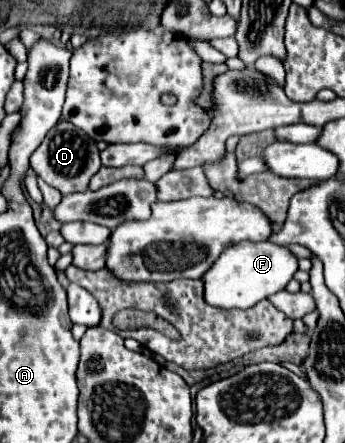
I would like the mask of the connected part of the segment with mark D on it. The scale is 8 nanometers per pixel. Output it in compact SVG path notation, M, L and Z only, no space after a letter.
M60 120L46 134L46 140L38 146L38 150L32 154L30 166L42 180L46 180L50 186L58 188L66 196L66 194L72 194L72 192L84 192L88 188L90 178L102 166L98 154L100 152L96 148L96 142L88 134L78 130L74 124Z

